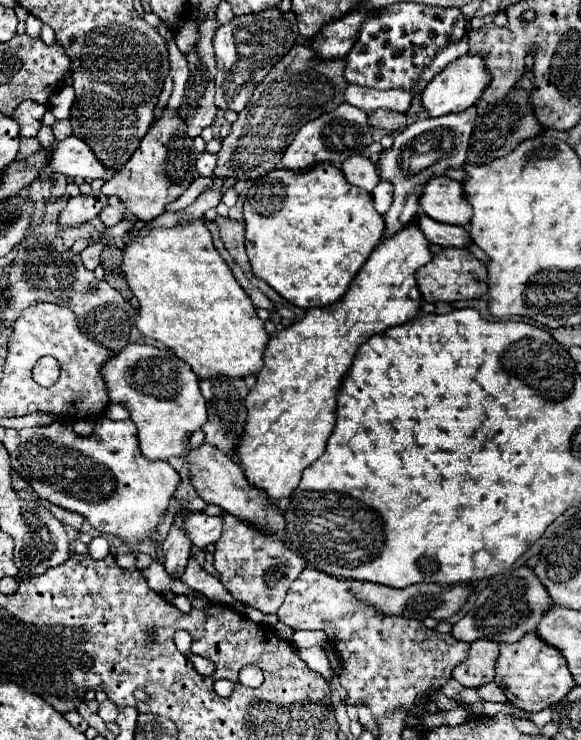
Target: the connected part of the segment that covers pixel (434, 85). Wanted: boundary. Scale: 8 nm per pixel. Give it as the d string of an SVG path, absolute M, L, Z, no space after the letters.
M467 53L467 55L459 57L457 61L449 63L441 73L437 73L433 77L433 81L421 93L421 99L423 99L423 105L429 113L429 117L439 117L439 115L447 115L451 111L463 111L463 109L475 105L481 99L481 93L485 91L485 87L489 83L491 83L491 75L489 75L485 57L479 53L475 53L475 55Z

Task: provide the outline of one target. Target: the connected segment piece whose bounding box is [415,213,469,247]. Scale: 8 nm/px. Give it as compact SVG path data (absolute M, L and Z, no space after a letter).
M425 213L417 215L415 223L423 231L427 241L433 243L433 245L439 245L439 247L467 247L469 235L467 235L465 227L439 223L439 221L427 217Z

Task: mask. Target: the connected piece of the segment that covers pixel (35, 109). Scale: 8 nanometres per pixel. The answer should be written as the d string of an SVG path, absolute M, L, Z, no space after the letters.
M21 101L19 107L15 109L13 117L17 119L21 131L21 137L33 137L41 129L41 117L47 111L45 105L39 105L35 101Z

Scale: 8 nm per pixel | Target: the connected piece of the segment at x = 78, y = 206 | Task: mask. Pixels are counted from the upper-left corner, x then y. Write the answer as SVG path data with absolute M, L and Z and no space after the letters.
M93 191L89 195L81 193L79 197L71 197L63 213L59 215L59 225L61 227L83 225L93 217L97 217L105 205L107 205L107 195L103 195L101 191Z

